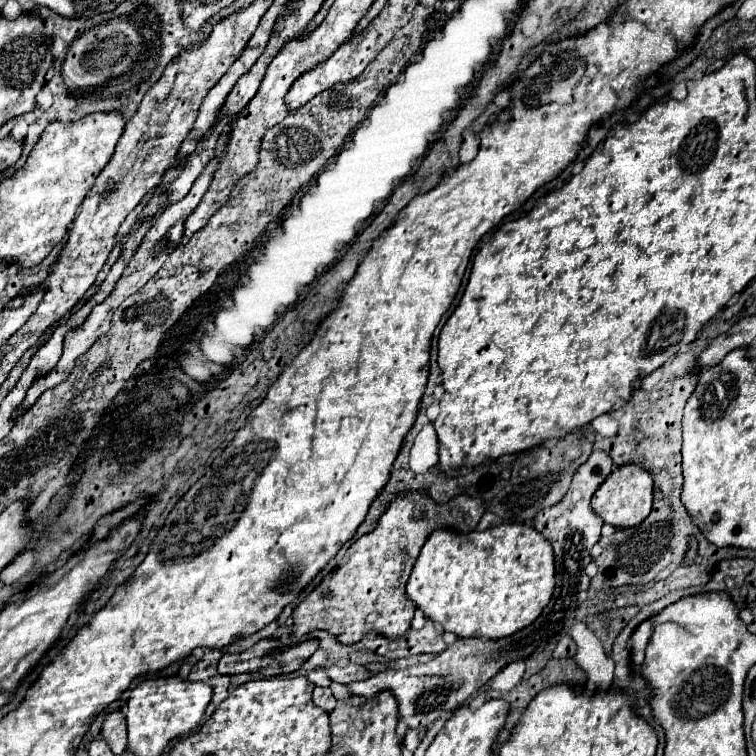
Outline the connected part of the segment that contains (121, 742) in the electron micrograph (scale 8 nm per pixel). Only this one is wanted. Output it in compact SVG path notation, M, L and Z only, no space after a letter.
M109 712L103 720L101 734L105 736L109 748L115 754L121 754L127 750L127 724L125 724L125 714L123 712Z

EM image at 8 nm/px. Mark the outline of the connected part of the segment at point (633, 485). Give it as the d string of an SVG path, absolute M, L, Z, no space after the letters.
M627 464L617 468L597 488L591 500L591 508L605 524L611 524L613 528L631 528L649 516L651 502L653 502L653 478L645 470L637 468L635 464Z

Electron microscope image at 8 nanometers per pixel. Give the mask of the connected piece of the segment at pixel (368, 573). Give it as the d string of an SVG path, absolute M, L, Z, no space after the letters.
M407 492L407 494L397 494L397 498L389 504L387 512L381 516L381 522L377 522L377 528L365 536L361 536L347 552L349 558L343 566L333 570L323 578L323 582L293 610L293 636L301 638L309 634L311 630L327 630L329 634L337 636L341 644L355 644L359 642L365 634L381 634L391 640L401 638L413 620L415 604L407 598L405 586L411 574L411 568L425 544L425 540L431 536L431 532L447 528L455 532L473 532L477 522L481 520L485 512L485 504L481 500L471 500L467 494L459 494L451 498L447 504L435 504L427 494L421 492Z

